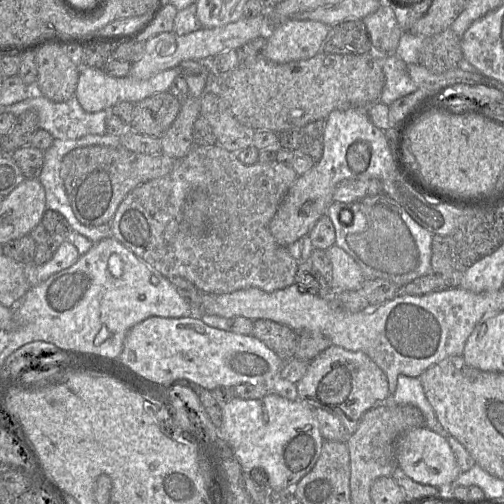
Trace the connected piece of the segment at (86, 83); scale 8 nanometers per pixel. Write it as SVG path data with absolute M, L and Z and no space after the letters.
M82 66L78 79L75 96L82 108L87 112L99 112L110 110L120 102L129 101L137 103L153 94L167 92L173 80L179 76L178 66L161 71L148 79L138 79L130 75L124 77L114 77L107 74L102 69Z

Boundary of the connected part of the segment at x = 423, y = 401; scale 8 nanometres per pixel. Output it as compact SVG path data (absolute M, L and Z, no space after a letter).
M399 375L397 377L396 389L391 395L391 399L397 405L413 405L417 407L424 416L425 427L447 439L449 435L438 422L418 377Z

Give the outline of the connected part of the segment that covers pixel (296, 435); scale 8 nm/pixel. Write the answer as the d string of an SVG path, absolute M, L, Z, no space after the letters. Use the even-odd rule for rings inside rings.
M273 392L260 399L234 397L223 405L220 433L232 448L243 472L261 467L267 472L270 490L292 492L299 480L312 470L321 454L324 439L319 423L313 415L313 408L298 399L289 400Z

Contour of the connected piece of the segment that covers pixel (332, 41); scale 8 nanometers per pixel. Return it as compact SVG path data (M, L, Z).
M344 20L329 26L322 52L358 55L371 50L372 43L363 20Z

